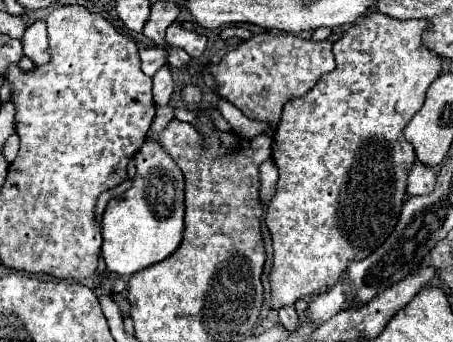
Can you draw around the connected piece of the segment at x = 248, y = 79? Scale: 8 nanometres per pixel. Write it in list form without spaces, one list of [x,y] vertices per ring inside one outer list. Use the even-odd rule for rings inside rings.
[[[261,33],[229,51],[217,65],[209,63],[203,69],[215,79],[217,95],[233,103],[245,117],[269,121],[275,127],[279,125],[283,105],[291,97],[303,97],[321,75],[335,69],[333,59],[333,41],[311,41],[297,35],[271,35]]]

